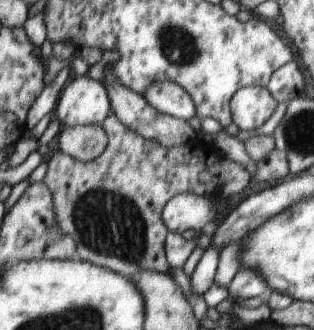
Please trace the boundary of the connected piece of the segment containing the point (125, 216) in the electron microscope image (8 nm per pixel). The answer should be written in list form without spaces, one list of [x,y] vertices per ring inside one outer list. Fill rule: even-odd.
[[[110,113],[102,123],[102,130],[106,135],[105,149],[91,161],[77,161],[60,151],[49,153],[45,156],[46,174],[42,182],[52,192],[52,211],[54,220],[62,237],[73,239],[76,252],[81,261],[110,269],[116,274],[127,278],[137,275],[140,271],[154,271],[166,273],[169,270],[164,254],[164,242],[167,239],[168,230],[161,218],[163,209],[167,203],[177,194],[192,193],[209,195],[209,192],[221,192],[228,196],[239,192],[249,184],[249,174],[240,164],[233,164],[227,160],[221,160],[215,164],[217,156],[211,150],[201,150],[197,142],[192,139],[177,147],[165,148],[159,143],[143,139],[131,128],[127,128],[115,115]],[[229,170],[229,176],[235,178],[235,190],[229,184],[229,190],[223,188],[223,172]]]

